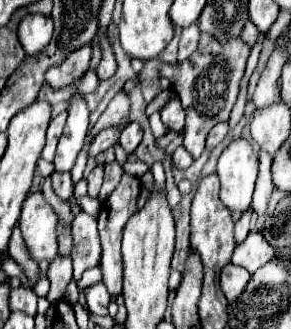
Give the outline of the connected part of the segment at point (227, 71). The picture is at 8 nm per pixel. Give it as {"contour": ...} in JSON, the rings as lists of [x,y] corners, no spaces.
{"contour":[[[201,33],[197,51],[179,63],[163,65],[161,75],[171,81],[171,91],[181,99],[185,109],[185,129],[183,129],[183,147],[197,159],[205,149],[205,137],[211,127],[229,119],[229,113],[237,101],[239,85],[247,65],[251,47],[241,37],[229,37],[225,43],[213,35]]]}

